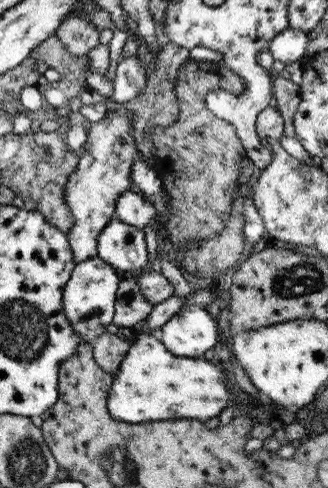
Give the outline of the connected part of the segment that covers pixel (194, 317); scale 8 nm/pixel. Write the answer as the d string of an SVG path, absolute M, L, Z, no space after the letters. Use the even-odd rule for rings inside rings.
M190 301L159 330L166 350L180 357L202 357L218 338L217 323L206 309Z

